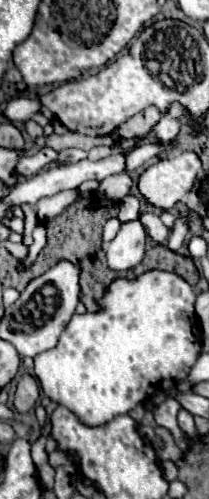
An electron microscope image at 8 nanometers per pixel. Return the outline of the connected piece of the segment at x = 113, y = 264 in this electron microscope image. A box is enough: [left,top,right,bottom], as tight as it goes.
[108,221,146,271]

